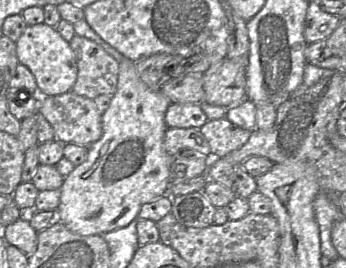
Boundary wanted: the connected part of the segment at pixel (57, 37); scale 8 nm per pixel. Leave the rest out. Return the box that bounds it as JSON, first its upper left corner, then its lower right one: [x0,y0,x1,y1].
[16,23,78,97]

